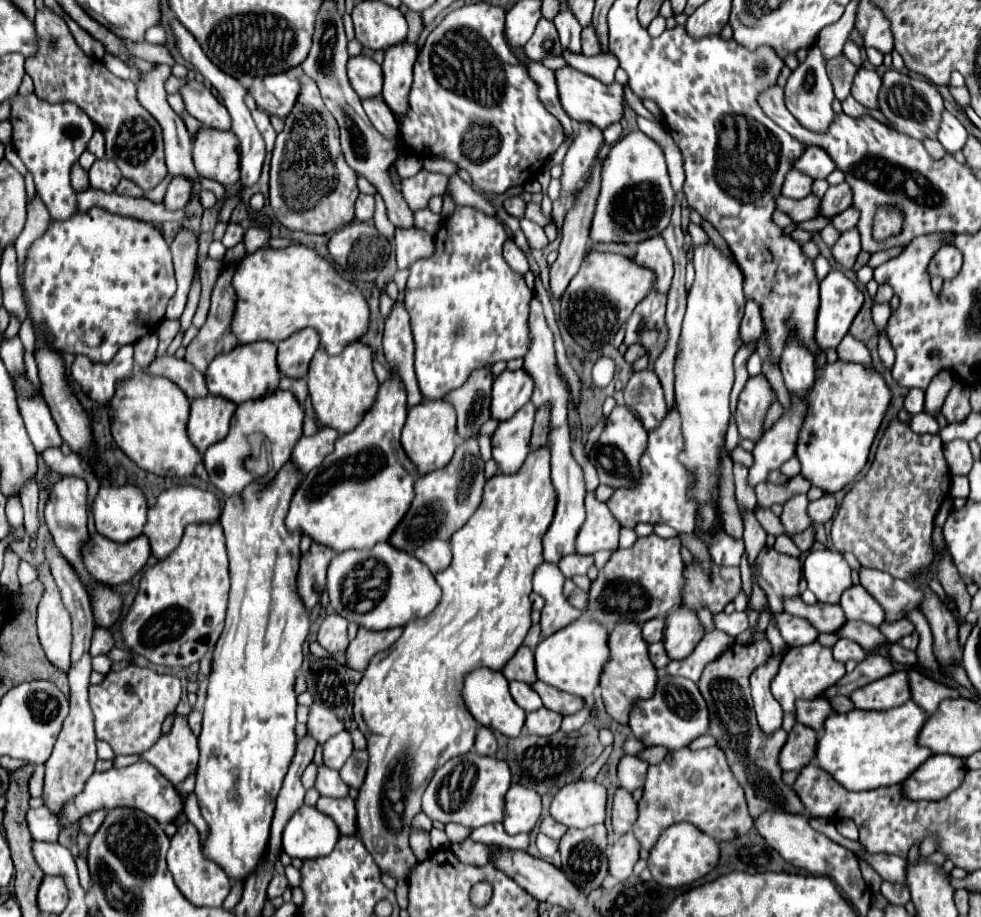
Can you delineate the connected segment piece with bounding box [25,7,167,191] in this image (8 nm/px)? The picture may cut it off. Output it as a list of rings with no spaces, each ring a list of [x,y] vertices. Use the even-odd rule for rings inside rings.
[[[51,9],[37,11],[35,25],[39,31],[39,49],[25,59],[25,71],[35,83],[35,95],[47,103],[77,103],[89,119],[105,135],[105,159],[111,159],[121,169],[123,177],[137,183],[143,191],[153,189],[167,175],[163,157],[163,135],[159,123],[139,107],[133,81],[115,77],[105,65],[85,55],[69,33],[65,21]]]

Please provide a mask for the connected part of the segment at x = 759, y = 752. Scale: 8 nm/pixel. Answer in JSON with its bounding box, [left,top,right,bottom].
[699,641,807,819]

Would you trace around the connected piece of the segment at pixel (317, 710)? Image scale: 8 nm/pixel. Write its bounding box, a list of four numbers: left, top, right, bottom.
[307,703,345,743]

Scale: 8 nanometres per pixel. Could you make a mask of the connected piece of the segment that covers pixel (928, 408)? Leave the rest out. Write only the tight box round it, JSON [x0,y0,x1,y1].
[925,369,957,417]

